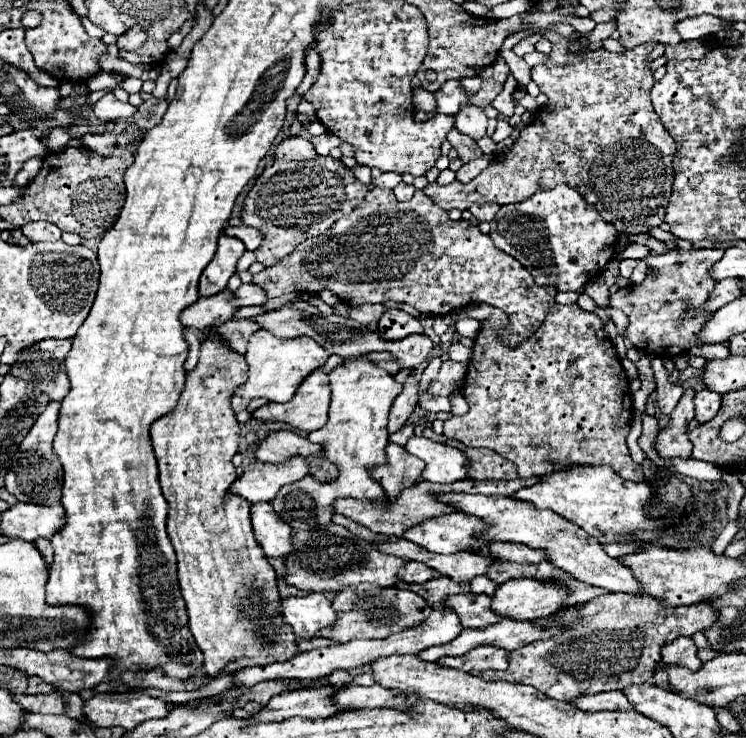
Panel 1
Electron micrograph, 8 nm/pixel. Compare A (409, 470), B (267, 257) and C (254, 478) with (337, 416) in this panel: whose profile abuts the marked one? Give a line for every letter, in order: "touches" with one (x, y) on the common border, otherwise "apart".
A: touches (377, 466)
B: apart
C: touches (287, 484)

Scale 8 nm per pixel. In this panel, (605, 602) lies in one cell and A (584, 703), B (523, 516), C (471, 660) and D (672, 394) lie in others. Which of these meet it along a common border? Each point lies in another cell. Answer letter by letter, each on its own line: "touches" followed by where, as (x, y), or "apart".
A: touches (596, 693)
B: touches (623, 592)
C: touches (497, 669)
D: apart

